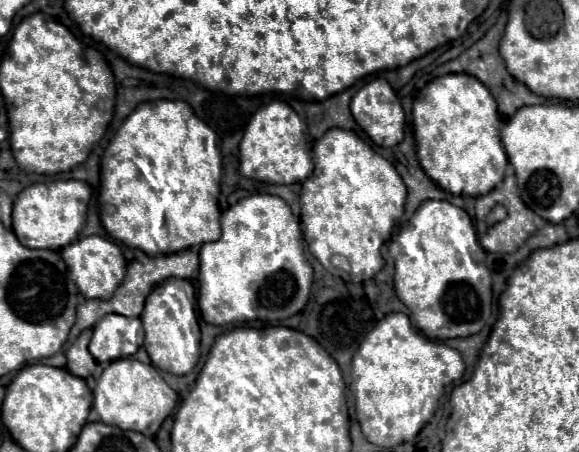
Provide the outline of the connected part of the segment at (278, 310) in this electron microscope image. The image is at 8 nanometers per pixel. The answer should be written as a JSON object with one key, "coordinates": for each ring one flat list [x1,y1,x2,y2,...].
{"coordinates":[[250,195,222,213,222,237,216,243,204,243,200,249,198,307,210,325,228,325,236,321,280,321,296,315,308,303,312,287,312,267,304,255,302,229,290,205,276,195]]}

